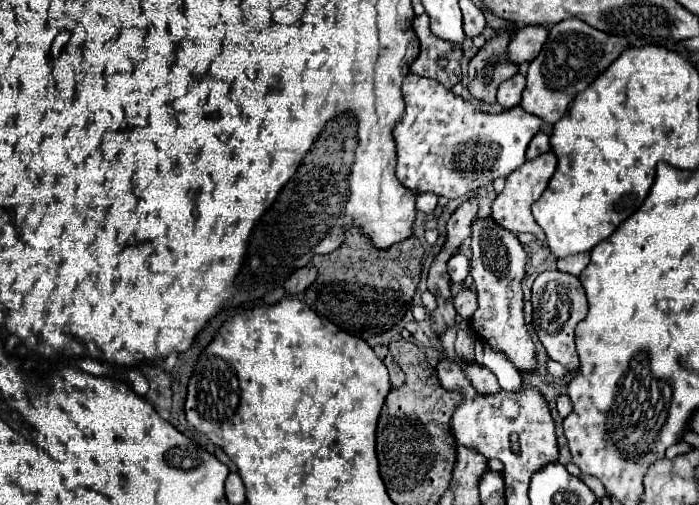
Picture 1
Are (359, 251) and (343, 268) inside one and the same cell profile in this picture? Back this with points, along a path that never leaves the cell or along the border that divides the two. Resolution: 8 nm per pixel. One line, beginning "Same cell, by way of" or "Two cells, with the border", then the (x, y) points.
Same cell, by way of (344, 254)

